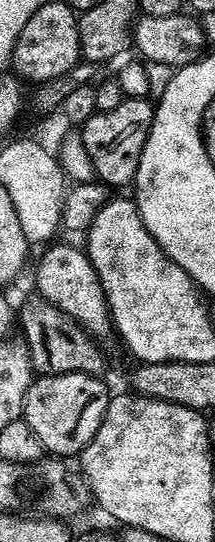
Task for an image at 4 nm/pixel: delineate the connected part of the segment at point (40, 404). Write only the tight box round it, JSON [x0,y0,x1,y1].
[23,373,111,456]

